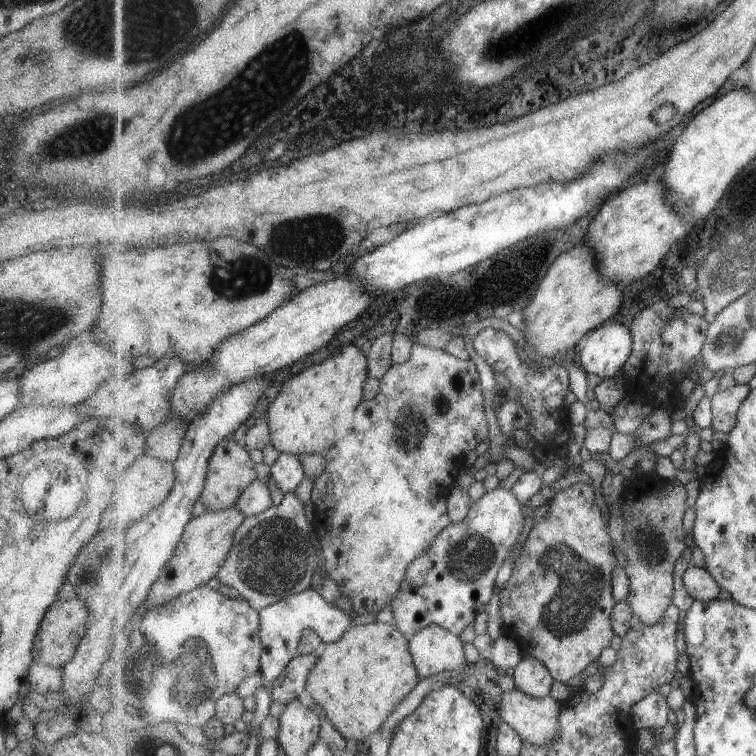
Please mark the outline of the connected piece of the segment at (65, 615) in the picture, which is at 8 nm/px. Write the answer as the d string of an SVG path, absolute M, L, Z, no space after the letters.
M57 599L42 616L41 624L35 633L33 639L33 662L52 667L62 668L62 666L71 660L75 652L78 640L85 632L86 606L82 600L75 599Z

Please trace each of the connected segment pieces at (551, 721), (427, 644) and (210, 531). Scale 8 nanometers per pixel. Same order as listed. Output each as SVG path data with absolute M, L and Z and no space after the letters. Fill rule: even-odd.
M514 688L512 692L504 692L502 700L497 703L501 706L501 716L504 722L510 724L519 732L524 741L536 747L549 747L560 740L560 716L563 712L563 703L555 698L546 696L544 699L529 696L522 690Z
M436 624L421 629L410 640L410 648L422 678L469 664L461 638Z
M239 507L217 512L206 510L198 517L191 519L185 527L183 538L176 548L176 554L161 572L160 579L153 585L139 618L143 618L144 614L152 608L180 597L183 593L195 590L207 584L211 578L217 577L232 552L237 531L240 530L245 519L247 516Z

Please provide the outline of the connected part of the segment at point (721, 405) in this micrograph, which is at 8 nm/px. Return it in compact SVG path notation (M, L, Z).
M734 385L717 391L712 398L713 420L711 429L729 434L737 424L738 412L745 399L751 394L749 385Z

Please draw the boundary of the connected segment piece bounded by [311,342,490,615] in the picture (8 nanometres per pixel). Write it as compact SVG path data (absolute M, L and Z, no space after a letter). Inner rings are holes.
M415 342L412 357L403 364L394 364L385 376L380 380L380 391L375 398L367 404L357 407L354 416L353 428L342 441L339 441L327 455L327 470L314 482L311 499L315 503L315 516L323 524L313 524L319 532L318 541L323 550L325 558L325 569L327 575L336 581L343 597L350 599L354 606L355 614L372 613L379 614L387 604L395 599L396 592L401 586L408 566L420 554L423 554L435 542L437 535L448 527L452 522L452 516L448 511L448 500L453 490L455 480L465 470L465 458L471 450L475 450L483 440L490 438L490 424L483 400L483 384L479 378L477 364L471 359L462 360L455 358L443 351L443 349L432 349L421 343Z

